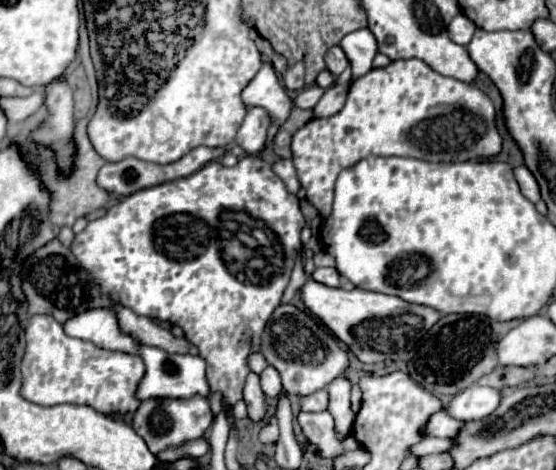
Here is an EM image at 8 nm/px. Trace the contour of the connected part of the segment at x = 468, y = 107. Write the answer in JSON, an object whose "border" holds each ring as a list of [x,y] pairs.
{"border":[[[419,59],[391,61],[383,69],[371,69],[367,75],[353,81],[345,107],[331,117],[315,117],[305,123],[291,143],[293,163],[301,187],[307,191],[307,199],[319,209],[321,217],[331,213],[333,187],[337,175],[369,155],[381,157],[415,157],[423,161],[469,161],[479,157],[491,157],[501,151],[501,135],[495,127],[495,107],[491,99],[473,83],[463,83],[453,77],[439,75]]]}

